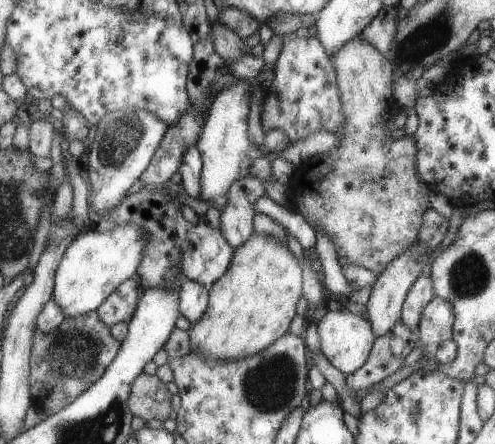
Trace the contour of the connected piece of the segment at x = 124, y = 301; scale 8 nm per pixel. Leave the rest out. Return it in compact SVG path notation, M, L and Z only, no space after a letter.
M136 274L118 285L97 310L106 326L112 326L116 322L128 322L137 306L136 299L140 298L141 292L140 278Z

